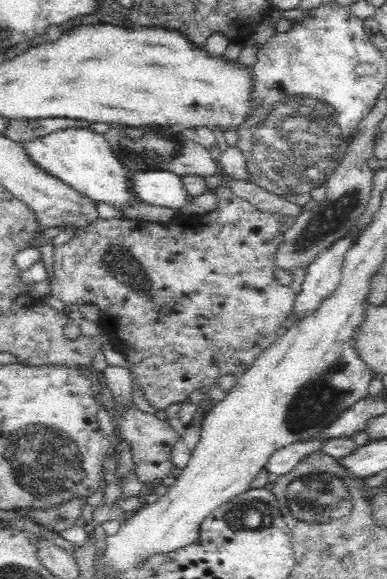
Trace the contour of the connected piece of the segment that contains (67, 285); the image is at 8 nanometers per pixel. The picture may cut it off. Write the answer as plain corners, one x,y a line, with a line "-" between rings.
206,189
206,193
209,191
219,199
219,207
211,213
178,215
165,224
145,223
141,220
127,218
97,217
96,221
89,223
85,228
79,228
70,241
56,247
53,253
53,274
50,277
50,291
53,297
61,300
63,304
76,304
77,306
93,304
99,308
99,324
105,334
105,340
111,341
117,351
123,352
129,358
127,370
131,374
133,384
142,387
144,397
156,410
165,410
173,403
188,401
189,393
203,389
203,387
209,388
223,374
235,375
237,378
243,375
243,372
257,360
257,356
271,347
275,340
286,332
282,329
283,321
291,316
293,303
297,298
297,293
301,291
306,273
306,270
298,270
293,283
289,286
281,286
275,283
273,278
275,249
280,245
282,236
296,223
295,218
261,212
247,201
236,197
229,189

